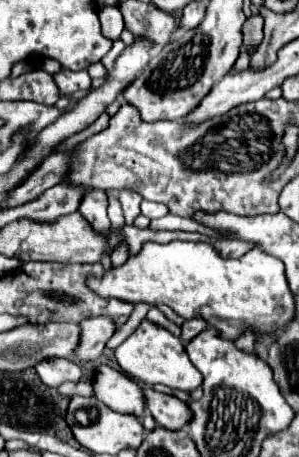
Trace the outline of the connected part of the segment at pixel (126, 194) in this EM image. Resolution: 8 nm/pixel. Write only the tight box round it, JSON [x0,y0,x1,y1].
[118,190,142,226]

